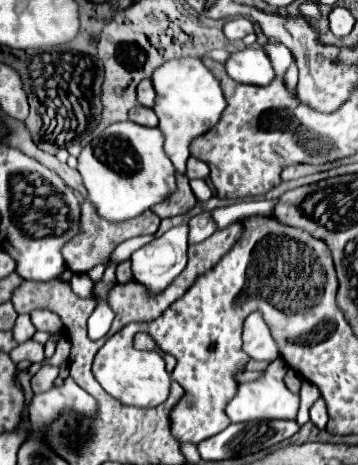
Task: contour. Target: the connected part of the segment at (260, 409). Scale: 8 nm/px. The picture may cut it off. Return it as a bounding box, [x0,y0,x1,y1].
[227,358,299,422]

